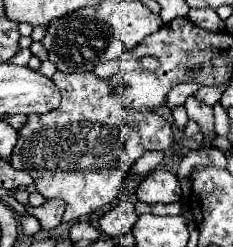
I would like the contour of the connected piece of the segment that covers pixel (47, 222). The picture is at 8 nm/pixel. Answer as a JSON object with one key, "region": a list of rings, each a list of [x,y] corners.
{"region":[[[50,199],[42,207],[28,207],[28,213],[40,221],[42,229],[54,229],[60,225],[60,219],[64,213],[64,201]]]}

